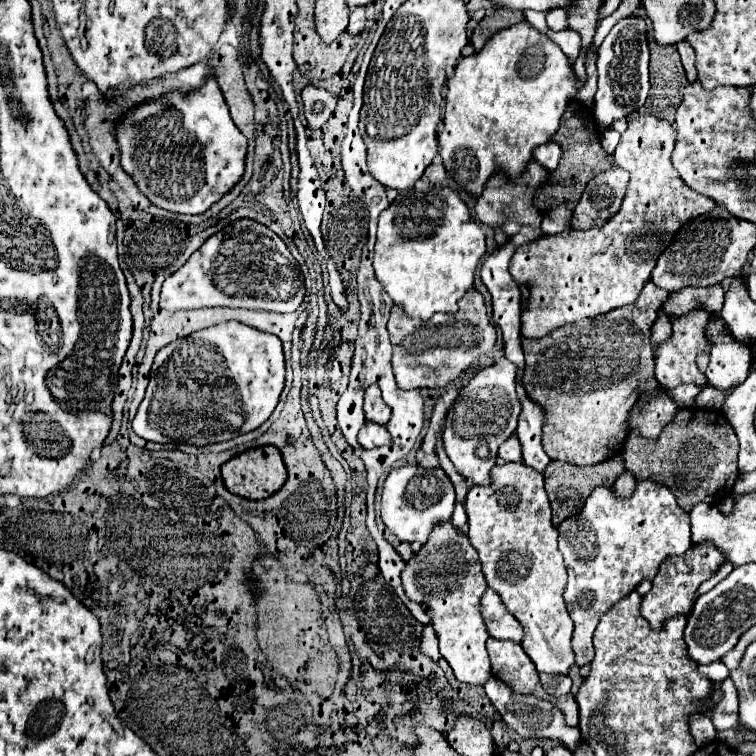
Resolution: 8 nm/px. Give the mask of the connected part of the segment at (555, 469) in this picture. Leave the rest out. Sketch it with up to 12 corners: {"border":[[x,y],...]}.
{"border":[[623,456],[593,466],[551,462],[545,492],[553,524],[581,512],[589,492],[613,486]]}

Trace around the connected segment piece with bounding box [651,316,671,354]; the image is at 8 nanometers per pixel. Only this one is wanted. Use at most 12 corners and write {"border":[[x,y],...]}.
{"border":[[657,316],[651,332],[653,354],[657,344],[669,338],[669,320]]}

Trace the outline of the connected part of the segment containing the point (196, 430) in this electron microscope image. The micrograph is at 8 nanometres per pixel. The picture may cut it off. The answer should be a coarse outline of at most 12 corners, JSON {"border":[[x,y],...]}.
{"border":[[241,322],[163,346],[133,418],[149,442],[259,428],[277,336]]}

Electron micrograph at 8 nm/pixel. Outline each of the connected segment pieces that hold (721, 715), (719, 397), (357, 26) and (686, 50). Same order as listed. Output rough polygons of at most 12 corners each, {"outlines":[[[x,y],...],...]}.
{"outlines":[[[731,678],[721,682],[723,700],[713,708],[717,730],[737,726],[737,690]],[[705,386],[695,400],[697,408],[723,406],[729,390],[719,390]],[[353,8],[347,30],[359,34],[365,28],[365,8]],[[683,40],[675,44],[687,80],[697,80],[695,70],[695,52]]]}

